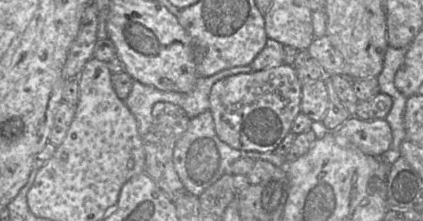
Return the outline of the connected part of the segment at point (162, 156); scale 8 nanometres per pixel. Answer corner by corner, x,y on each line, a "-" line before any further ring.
156,102
152,107
152,123
146,135
142,137
145,152
145,173
173,202
186,195
187,190
181,182
173,164
173,151
176,142
184,134
190,118
178,105
168,102

